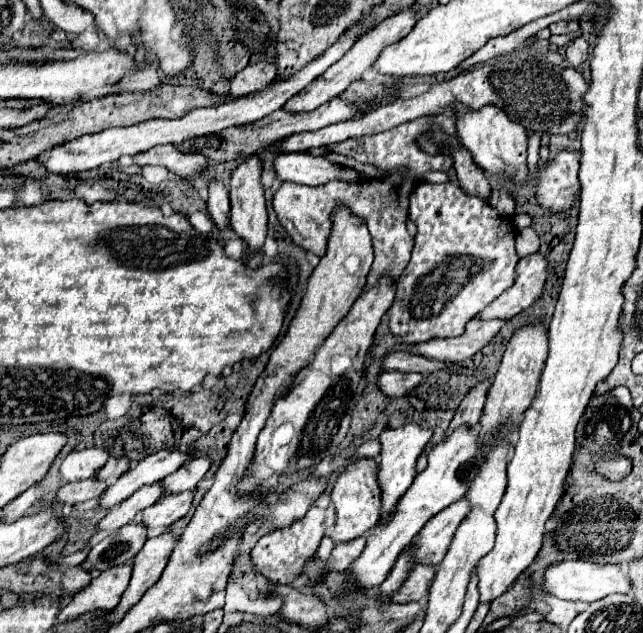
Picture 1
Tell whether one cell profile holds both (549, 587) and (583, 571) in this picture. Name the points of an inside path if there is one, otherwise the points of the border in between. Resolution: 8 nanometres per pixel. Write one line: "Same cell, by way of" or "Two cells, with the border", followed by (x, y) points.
Same cell, by way of (567, 585)

